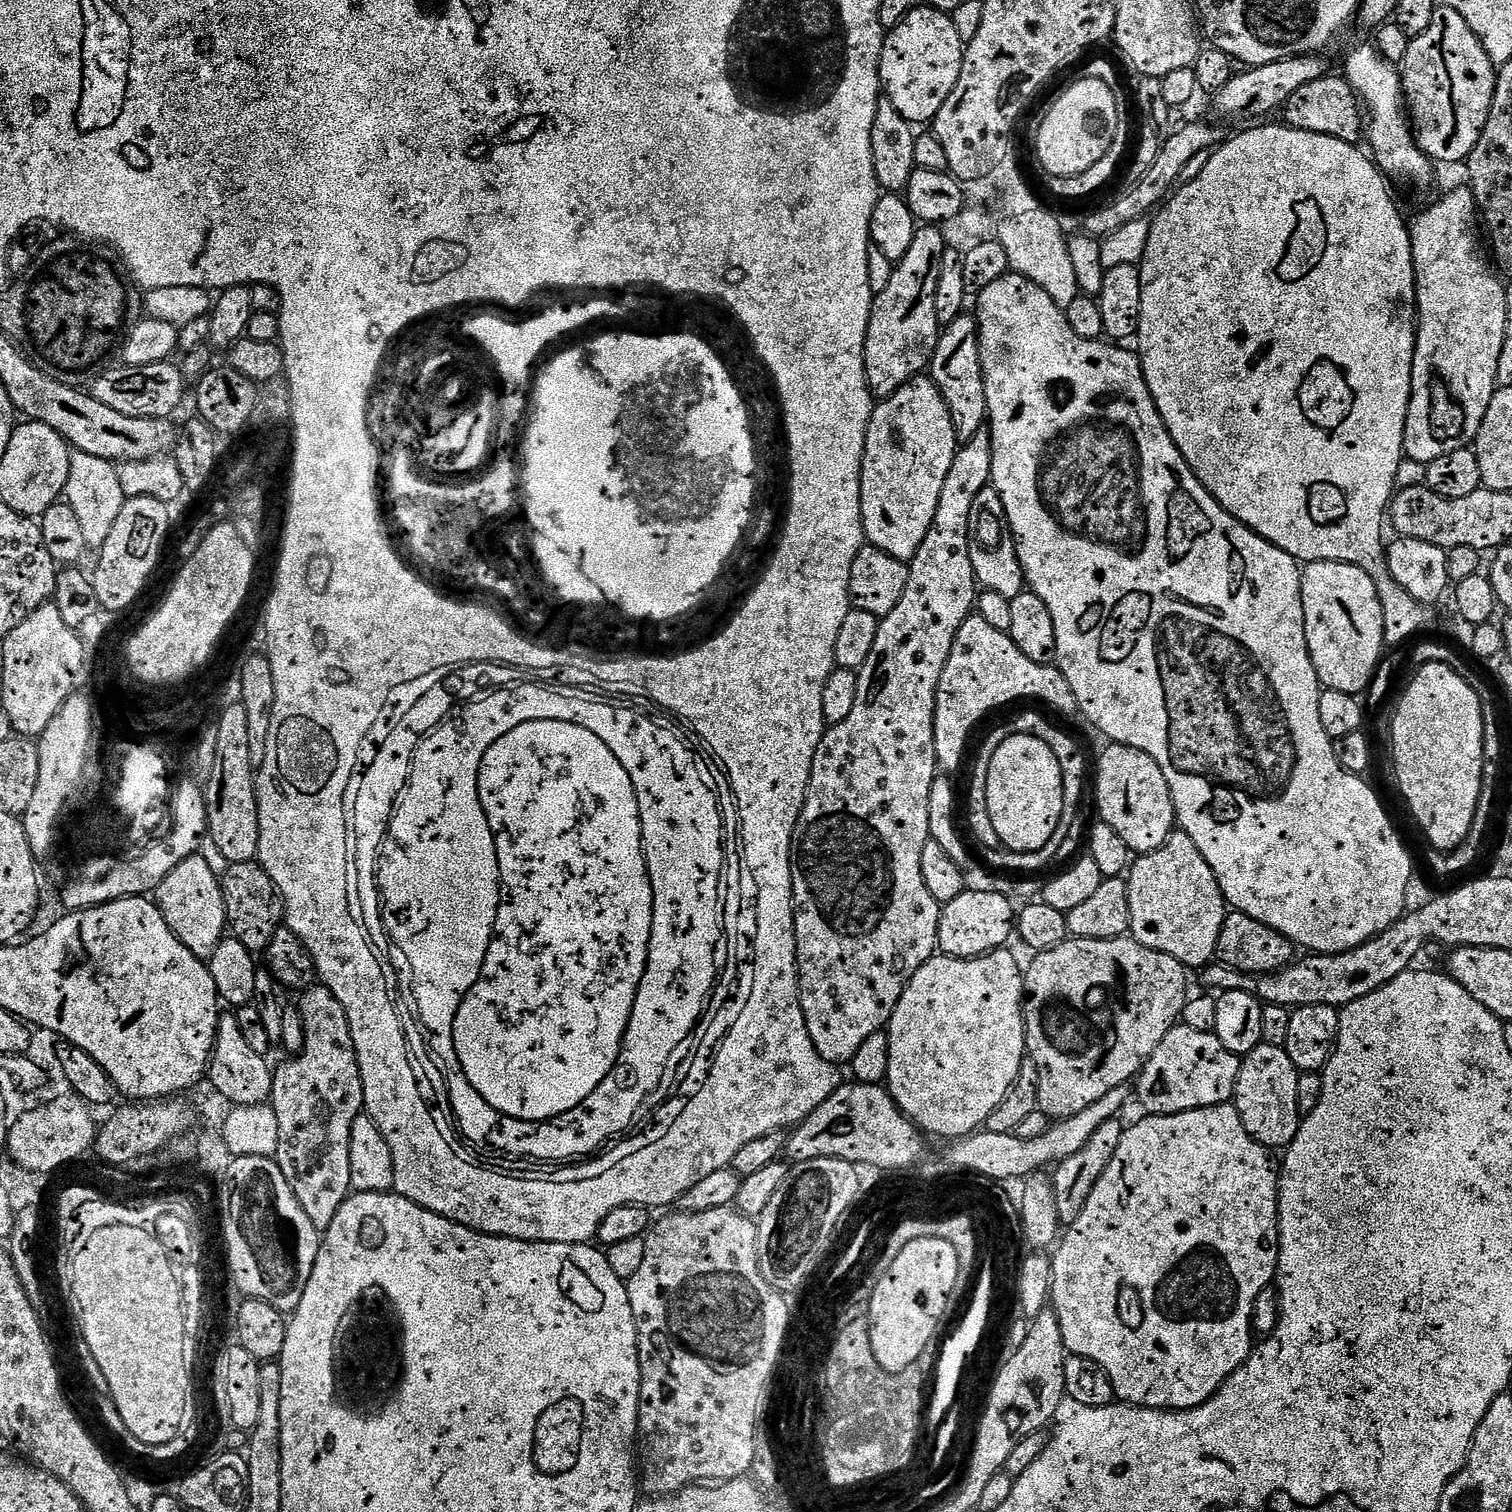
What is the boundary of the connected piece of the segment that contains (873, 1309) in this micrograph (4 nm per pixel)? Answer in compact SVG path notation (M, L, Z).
M918 1238L910 1242L886 1270L882 1282L875 1287L872 1301L869 1302L868 1325L870 1326L870 1346L874 1346L874 1358L878 1358L878 1366L887 1372L901 1372L910 1366L920 1364L920 1355L932 1344L944 1315L948 1312L948 1303L952 1295L958 1292L958 1250L950 1246L942 1238Z

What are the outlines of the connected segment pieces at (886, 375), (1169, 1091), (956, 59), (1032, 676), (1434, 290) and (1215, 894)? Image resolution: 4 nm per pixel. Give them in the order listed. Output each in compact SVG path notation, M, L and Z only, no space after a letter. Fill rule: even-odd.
M920 226L904 257L895 261L886 290L875 293L864 347L864 365L872 395L883 398L894 394L906 382L921 375L932 363L942 325L934 310L934 294L938 290L938 274L946 251L939 227Z
M1183 1026L1171 1028L1139 1073L1138 1100L1140 1096L1143 1111L1153 1116L1169 1116L1229 1103L1236 1094L1240 1061L1241 1057L1222 1046L1215 1032L1190 1030Z
M927 6L911 9L884 38L880 55L883 95L911 125L927 125L935 120L938 110L942 110L962 74L965 47L966 41L958 38L949 13Z
M978 614L970 615L958 630L954 638L954 646L950 650L950 658L942 670L942 678L938 682L936 695L936 713L934 714L934 750L939 771L944 774L956 774L960 763L964 760L964 747L968 744L968 735L972 727L987 712L1000 708L1003 704L1012 704L1015 700L1045 700L1052 708L1057 708L1064 716L1076 716L1078 709L1074 690L1070 690L1070 682L1052 664L1030 662L1018 646L1014 646L1011 636L1002 630L996 630Z
M1464 186L1446 193L1437 204L1418 213L1416 221L1410 224L1418 323L1412 367L1412 397L1404 431L1404 455L1424 465L1434 458L1442 458L1442 454L1450 454L1450 450L1469 447L1475 441L1482 418L1486 418L1490 398L1498 387L1498 362L1502 355L1503 339L1506 338L1506 284L1490 263L1485 241L1484 244L1480 241L1482 224L1480 220L1480 224L1476 221L1476 214L1478 216L1475 194L1471 187Z
M1173 831L1158 850L1137 855L1131 861L1126 879L1130 890L1131 939L1150 950L1170 954L1170 958L1174 958L1188 970L1200 970L1213 963L1224 925L1226 901L1218 886L1218 878L1214 878L1214 870L1210 870L1206 858L1202 858L1198 846L1194 846L1194 841L1185 832Z

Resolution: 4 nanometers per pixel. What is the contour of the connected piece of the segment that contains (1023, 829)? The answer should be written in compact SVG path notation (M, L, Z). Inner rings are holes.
M1015 735L998 746L989 760L986 810L990 810L990 822L994 822L994 830L998 830L1000 843L1007 851L1042 850L1058 830L1063 801L1062 766L1046 742L1030 735Z

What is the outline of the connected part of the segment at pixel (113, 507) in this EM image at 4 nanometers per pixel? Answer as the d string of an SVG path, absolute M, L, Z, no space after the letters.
M77 450L73 451L64 493L64 500L71 506L79 519L87 547L92 550L101 549L108 539L126 499L121 486L119 469L113 461Z

